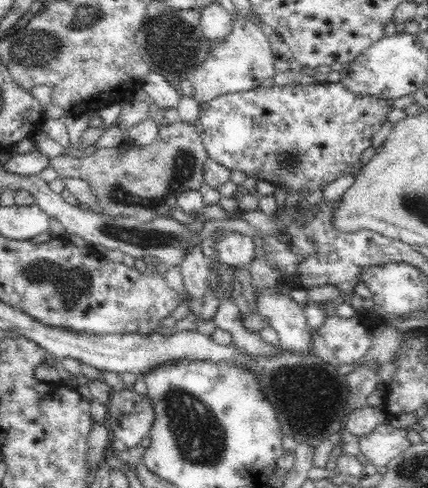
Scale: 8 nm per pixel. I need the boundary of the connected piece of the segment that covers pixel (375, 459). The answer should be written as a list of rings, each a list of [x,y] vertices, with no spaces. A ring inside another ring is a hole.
[[[379,424],[370,434],[357,437],[359,449],[374,467],[386,467],[388,462],[402,454],[411,444],[407,429],[400,429],[392,424]]]

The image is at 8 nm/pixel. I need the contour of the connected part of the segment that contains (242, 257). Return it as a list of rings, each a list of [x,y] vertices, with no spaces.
[[[232,231],[219,242],[218,258],[226,265],[246,266],[250,265],[256,256],[256,245],[252,237]]]

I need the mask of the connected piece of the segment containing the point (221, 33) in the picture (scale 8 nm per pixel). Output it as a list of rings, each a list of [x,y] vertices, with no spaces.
[[[217,2],[199,10],[199,23],[210,43],[221,43],[231,29],[231,14]]]

